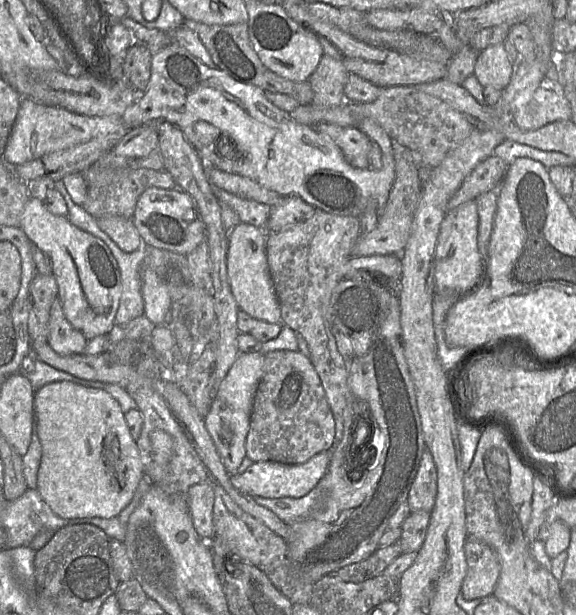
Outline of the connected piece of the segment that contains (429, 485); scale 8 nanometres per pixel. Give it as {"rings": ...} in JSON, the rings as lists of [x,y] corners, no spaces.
{"rings":[[[427,448],[421,458],[415,480],[410,488],[408,505],[411,512],[431,513],[437,496],[437,469],[433,456]]]}

